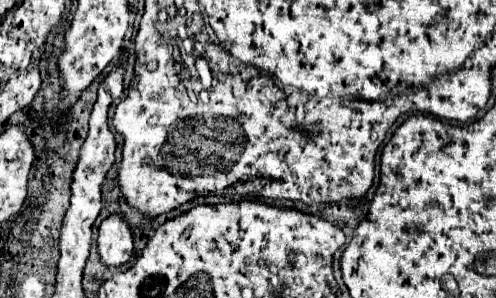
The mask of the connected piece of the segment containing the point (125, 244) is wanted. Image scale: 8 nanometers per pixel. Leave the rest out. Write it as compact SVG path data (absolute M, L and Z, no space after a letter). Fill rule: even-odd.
M114 214L100 224L98 230L98 254L104 266L122 266L130 260L134 250L132 232L124 216Z

